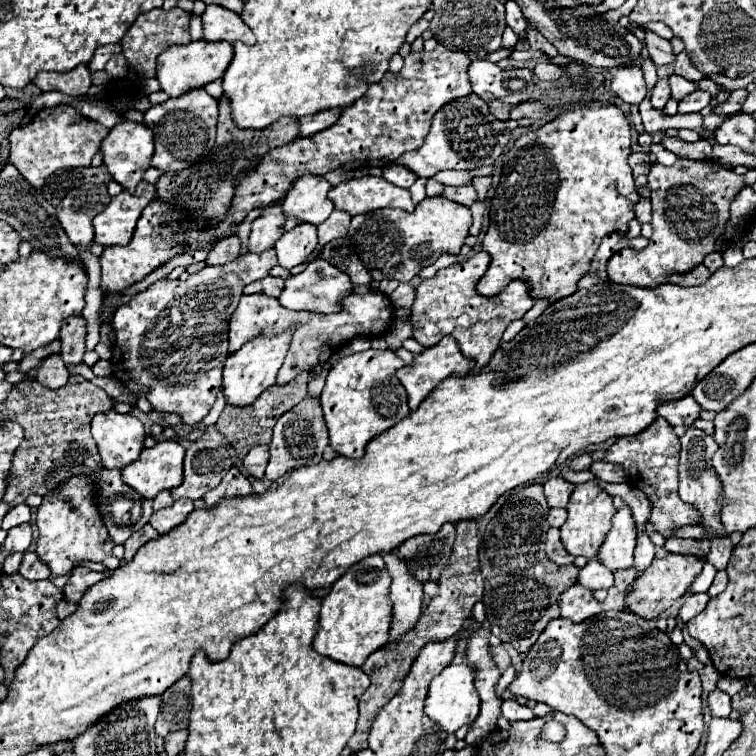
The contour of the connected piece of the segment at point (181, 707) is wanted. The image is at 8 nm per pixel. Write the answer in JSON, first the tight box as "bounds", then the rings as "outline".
{"bounds":[156,676,192,736],"outline":[[[182,676],[162,694],[162,706],[156,720],[156,734],[166,736],[174,730],[188,728],[190,710],[192,710],[190,678]]]}

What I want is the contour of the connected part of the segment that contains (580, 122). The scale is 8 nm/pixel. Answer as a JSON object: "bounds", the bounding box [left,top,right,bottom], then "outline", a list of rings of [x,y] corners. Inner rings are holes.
{"bounds":[478,100,640,302],"outline":[[[594,100],[590,104],[570,104],[570,108],[562,114],[558,114],[554,120],[550,120],[548,124],[544,126],[538,126],[538,128],[530,128],[528,132],[524,132],[504,154],[502,154],[502,174],[500,174],[500,182],[498,182],[498,188],[490,200],[490,224],[488,224],[488,230],[486,230],[486,236],[482,240],[482,248],[492,256],[492,262],[486,270],[486,274],[480,278],[478,282],[478,292],[482,296],[494,296],[498,292],[504,290],[504,286],[514,280],[514,278],[522,278],[530,284],[530,294],[534,298],[548,298],[550,302],[558,300],[558,298],[564,298],[572,292],[576,292],[576,282],[588,272],[588,264],[594,256],[594,252],[598,250],[602,238],[610,232],[616,232],[616,230],[622,230],[626,232],[628,230],[628,222],[634,218],[634,204],[640,200],[636,188],[634,188],[634,180],[632,180],[632,170],[628,166],[628,156],[630,156],[630,124],[624,116],[624,112],[612,104],[612,102],[600,102],[600,100]]]}

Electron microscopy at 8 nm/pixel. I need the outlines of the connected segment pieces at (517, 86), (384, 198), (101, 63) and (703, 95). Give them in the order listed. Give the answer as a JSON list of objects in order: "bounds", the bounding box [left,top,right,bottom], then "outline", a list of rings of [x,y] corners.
[{"bounds":[468,60,534,104],"outline":[[[474,60],[470,64],[468,78],[472,90],[486,100],[496,98],[506,104],[522,104],[522,102],[530,102],[534,96],[534,74],[530,70],[502,70],[498,64],[492,64],[488,60]]]},{"bounds":[328,176,414,216],"outline":[[[362,176],[340,182],[328,192],[328,198],[336,208],[346,210],[352,216],[380,208],[402,208],[406,212],[414,210],[410,192],[392,186],[382,176]]]},{"bounds":[88,44,122,72],"outline":[[[120,44],[100,46],[100,48],[96,48],[96,54],[94,54],[92,62],[88,64],[88,68],[90,68],[92,72],[96,72],[96,70],[104,70],[106,62],[108,62],[108,60],[110,60],[114,54],[120,54],[120,52],[122,52],[122,46],[120,46]]]},{"bounds":[678,90,712,114],"outline":[[[696,90],[690,96],[686,96],[684,100],[678,102],[678,114],[690,114],[690,112],[700,112],[704,106],[708,106],[712,102],[712,96],[704,90]]]}]

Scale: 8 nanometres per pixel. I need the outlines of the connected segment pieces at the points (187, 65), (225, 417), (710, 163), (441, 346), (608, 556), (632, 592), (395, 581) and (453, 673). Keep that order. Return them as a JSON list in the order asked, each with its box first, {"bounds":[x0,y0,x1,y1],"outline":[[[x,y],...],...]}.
[{"bounds":[156,40,234,98],"outline":[[[192,40],[192,42],[188,42],[188,46],[168,46],[168,50],[164,50],[164,54],[160,54],[160,58],[156,62],[156,78],[160,80],[162,90],[168,96],[176,98],[176,96],[184,94],[184,90],[202,88],[206,82],[222,78],[232,56],[234,56],[232,44],[228,44],[228,42],[208,42],[208,40],[194,42]]]},{"bounds":[214,370,310,458],"outline":[[[302,370],[292,382],[288,382],[288,386],[280,386],[280,384],[274,384],[270,386],[268,390],[264,390],[256,402],[252,406],[244,406],[244,408],[238,408],[238,406],[228,406],[224,408],[222,416],[218,418],[218,422],[214,424],[214,428],[232,444],[232,448],[238,452],[238,458],[244,458],[248,454],[250,448],[258,446],[258,444],[270,444],[272,440],[272,428],[276,424],[276,420],[288,412],[290,408],[294,408],[298,402],[302,402],[302,398],[306,396],[306,384],[308,384],[308,376],[310,372]]]},{"bounds":[608,158,744,286],"outline":[[[678,158],[672,166],[652,164],[648,174],[650,202],[652,202],[652,238],[644,250],[622,248],[608,260],[608,278],[616,284],[632,284],[632,286],[658,286],[666,282],[666,274],[672,272],[688,272],[694,266],[702,264],[704,256],[714,252],[714,242],[722,236],[724,224],[728,220],[730,200],[744,188],[744,174],[736,174],[732,168],[720,166],[714,160],[688,160]]]},{"bounds":[396,336,472,410],"outline":[[[444,336],[436,346],[424,348],[424,352],[414,354],[414,362],[402,366],[396,376],[408,392],[410,410],[416,410],[438,382],[452,374],[468,374],[470,368],[472,358],[466,358],[454,340],[450,336]]]},{"bounds":[598,506,636,572],"outline":[[[622,506],[612,518],[612,530],[608,532],[598,560],[612,572],[620,568],[632,568],[632,556],[636,548],[636,526],[632,520],[632,512],[628,506]]]},{"bounds":[626,554,704,620],"outline":[[[666,554],[662,558],[654,558],[652,564],[634,580],[632,588],[626,594],[626,608],[646,620],[656,618],[666,608],[670,608],[682,594],[688,592],[692,580],[702,572],[704,560],[690,554]]]},{"bounds":[382,552,424,642],"outline":[[[388,552],[382,558],[386,562],[388,574],[392,576],[392,584],[390,584],[392,624],[390,624],[388,636],[390,636],[390,642],[394,642],[396,638],[404,636],[420,618],[424,592],[422,592],[422,584],[408,574],[406,564],[400,562],[396,554]]]},{"bounds":[424,664,480,734],"outline":[[[448,664],[432,682],[428,688],[424,712],[430,720],[434,720],[442,730],[448,734],[454,734],[460,726],[472,724],[480,710],[480,698],[474,688],[474,668],[468,664]]]}]

